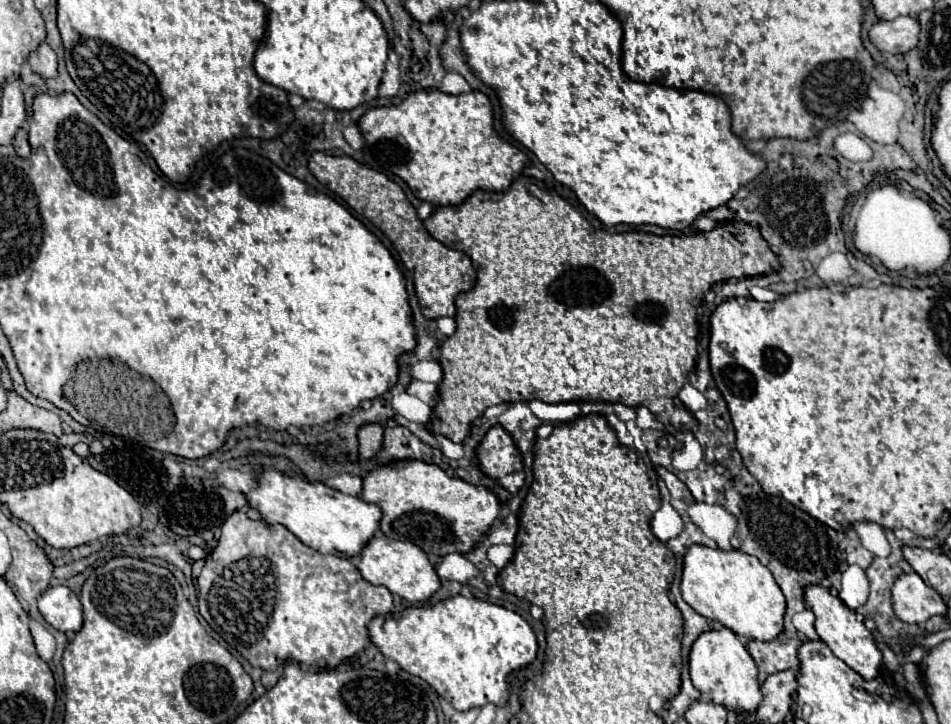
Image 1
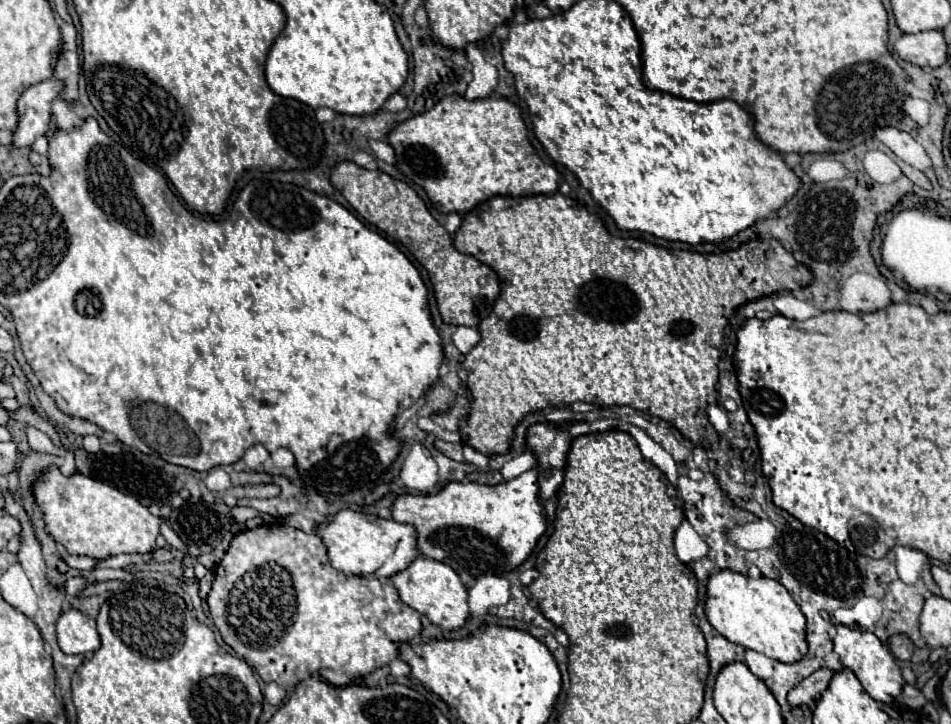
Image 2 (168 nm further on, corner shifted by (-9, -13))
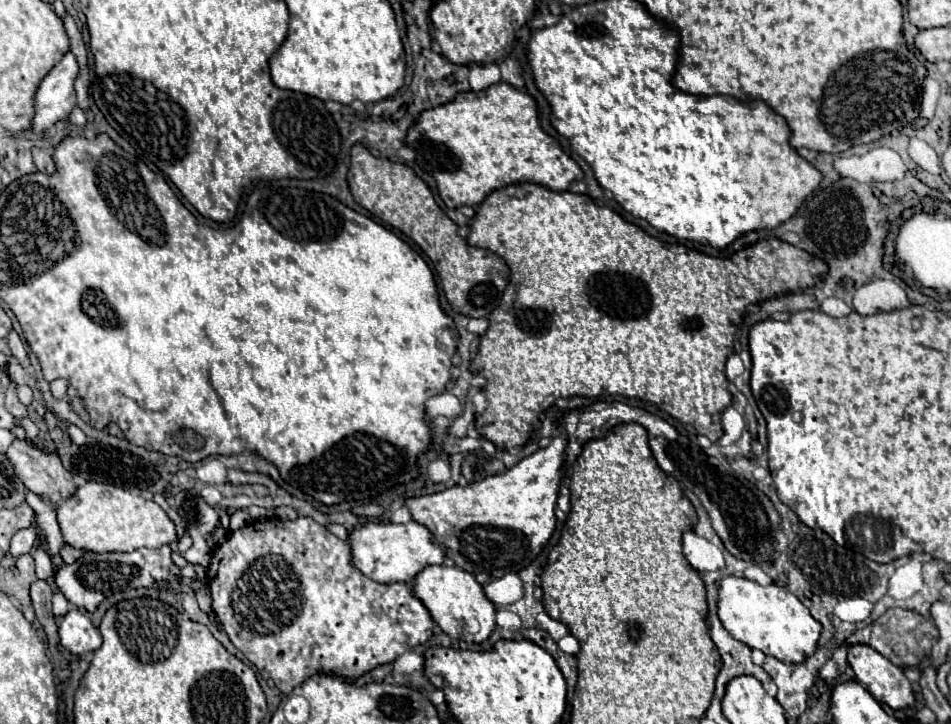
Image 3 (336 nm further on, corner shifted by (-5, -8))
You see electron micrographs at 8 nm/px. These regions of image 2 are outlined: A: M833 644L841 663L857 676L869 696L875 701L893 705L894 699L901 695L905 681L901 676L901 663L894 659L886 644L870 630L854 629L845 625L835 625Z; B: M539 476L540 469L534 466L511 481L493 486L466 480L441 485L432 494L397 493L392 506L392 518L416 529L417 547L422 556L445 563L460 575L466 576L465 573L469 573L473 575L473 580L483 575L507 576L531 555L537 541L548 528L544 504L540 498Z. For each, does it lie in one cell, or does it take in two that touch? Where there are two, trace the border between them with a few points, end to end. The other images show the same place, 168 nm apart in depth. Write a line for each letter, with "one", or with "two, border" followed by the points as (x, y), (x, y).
A: one
B: one

